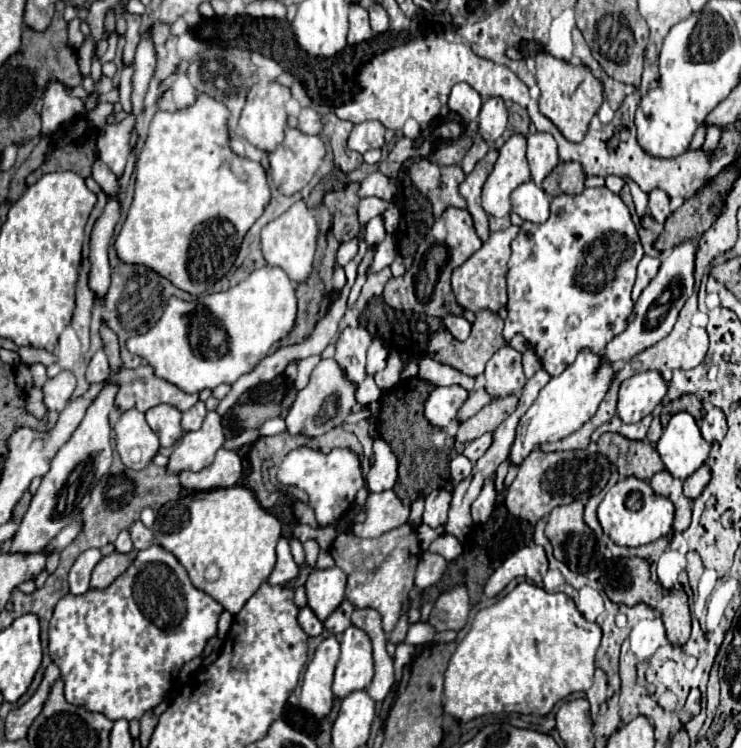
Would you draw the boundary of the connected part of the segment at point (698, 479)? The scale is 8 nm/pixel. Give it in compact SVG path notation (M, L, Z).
M703 464L695 474L691 474L691 476L683 482L683 492L685 492L685 496L691 498L691 500L695 500L695 498L703 492L703 488L709 484L709 480L711 480L711 470L709 470L707 464Z

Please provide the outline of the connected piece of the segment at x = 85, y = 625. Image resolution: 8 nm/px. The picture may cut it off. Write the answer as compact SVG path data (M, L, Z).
M153 544L147 550L141 550L137 554L137 558L131 562L131 566L111 586L107 586L103 590L91 588L91 590L87 590L81 596L65 594L57 602L55 612L53 612L53 618L49 622L49 654L51 654L51 660L61 670L61 680L65 682L65 698L67 698L67 702L71 702L75 706L83 706L87 712L105 714L109 720L119 720L119 718L133 720L133 718L141 718L147 710L153 710L157 704L163 702L163 696L171 688L173 680L179 676L183 664L189 662L189 660L193 660L193 658L197 658L203 652L207 640L217 634L217 620L219 620L221 612L223 612L223 606L219 602L215 602L209 594L205 594L203 590L197 590L191 584L191 580L187 576L187 570L179 564L179 560L171 552L167 552L163 546L157 546L157 544Z

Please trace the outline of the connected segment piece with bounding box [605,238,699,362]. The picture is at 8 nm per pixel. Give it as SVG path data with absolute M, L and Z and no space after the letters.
M699 238L687 240L679 246L675 246L671 252L667 252L663 256L659 274L651 280L651 284L641 292L639 300L635 302L635 310L629 318L629 326L625 332L617 334L605 348L605 358L609 362L627 362L631 360L635 354L643 352L645 348L657 344L659 340L663 340L675 326L679 310L683 308L683 304L687 302L687 298L693 294L693 286L695 286L695 254L697 254L697 246Z

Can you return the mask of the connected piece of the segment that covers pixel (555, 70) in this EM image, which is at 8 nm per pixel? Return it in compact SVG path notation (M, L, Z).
M545 52L537 54L537 86L541 88L539 98L539 110L543 116L547 116L569 142L581 142L591 118L597 114L601 102L603 102L603 86L601 82L591 74L591 70L585 64L571 64L565 60L557 60Z

